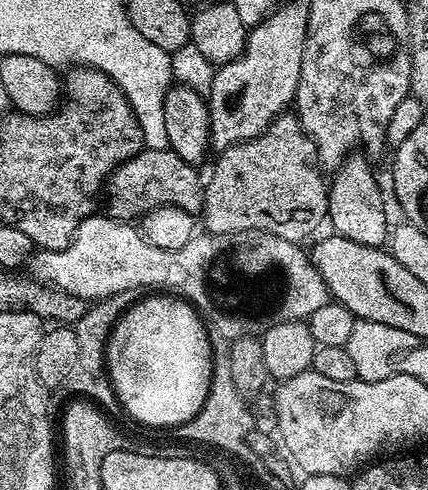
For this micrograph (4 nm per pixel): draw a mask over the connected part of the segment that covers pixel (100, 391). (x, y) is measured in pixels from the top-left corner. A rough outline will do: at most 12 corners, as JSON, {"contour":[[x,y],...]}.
{"contour":[[130,292],[94,301],[72,327],[79,357],[65,386],[105,412],[119,406],[105,345]]}

